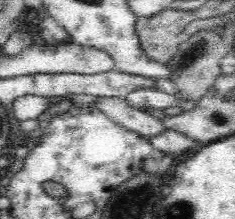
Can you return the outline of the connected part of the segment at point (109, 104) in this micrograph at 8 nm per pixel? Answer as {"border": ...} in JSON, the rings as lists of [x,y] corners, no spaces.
{"border":[[[97,97],[90,106],[99,109],[101,114],[109,117],[115,124],[129,132],[135,132],[140,138],[149,139],[166,130],[161,119],[129,106],[124,97]]]}

